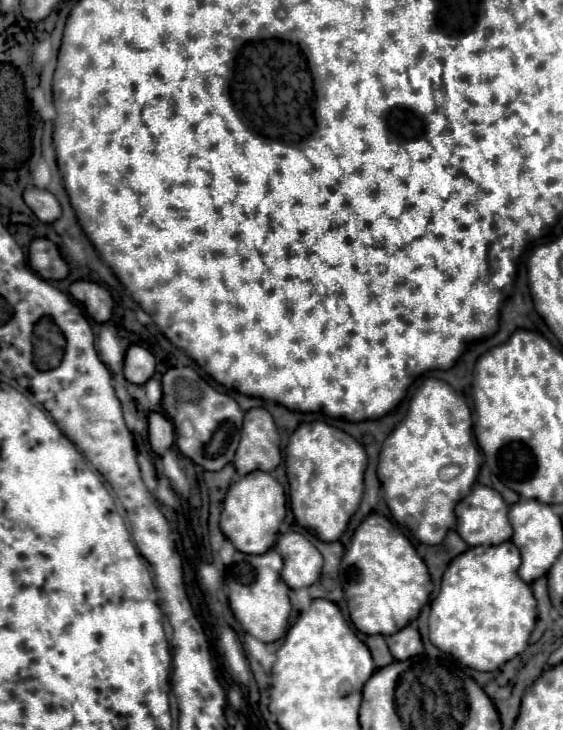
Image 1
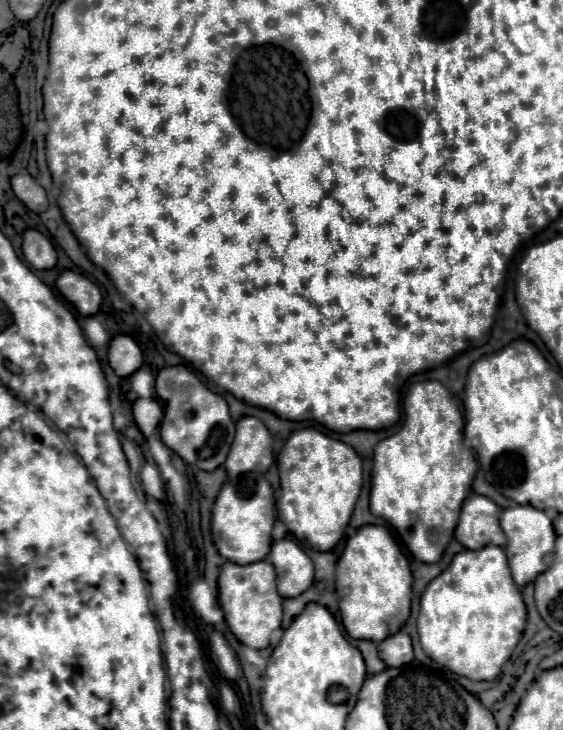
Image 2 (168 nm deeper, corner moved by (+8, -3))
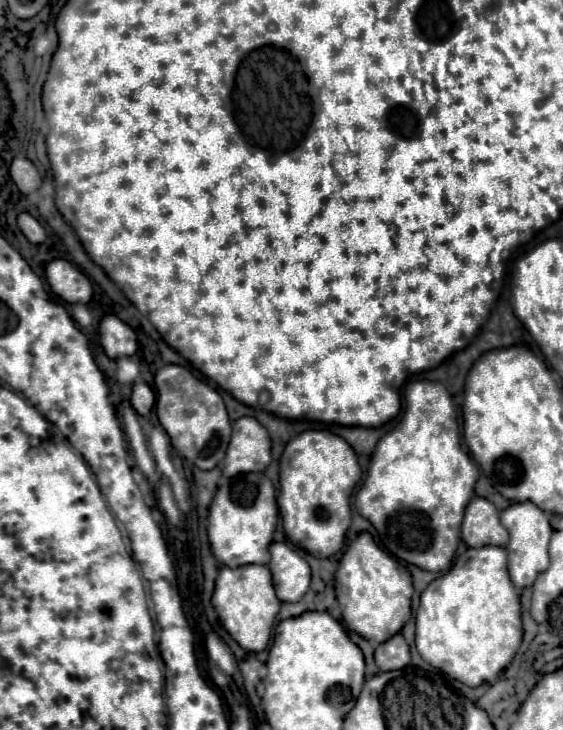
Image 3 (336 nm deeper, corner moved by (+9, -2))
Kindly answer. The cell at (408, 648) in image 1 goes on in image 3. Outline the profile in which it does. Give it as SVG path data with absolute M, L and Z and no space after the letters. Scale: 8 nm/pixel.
M395 634L391 640L387 640L375 648L375 664L383 672L405 668L409 664L409 660L411 660L409 646L401 634Z

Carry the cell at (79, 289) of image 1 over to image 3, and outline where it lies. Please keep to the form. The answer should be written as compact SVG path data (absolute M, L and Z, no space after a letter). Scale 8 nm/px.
M65 258L51 260L47 264L45 278L49 282L49 288L69 304L75 304L75 302L87 304L93 296L89 278Z

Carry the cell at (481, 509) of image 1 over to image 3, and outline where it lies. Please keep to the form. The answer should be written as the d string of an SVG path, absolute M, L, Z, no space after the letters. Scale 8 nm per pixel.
M475 496L465 508L465 518L461 526L463 542L471 548L483 546L507 546L507 530L499 522L499 510L485 498Z

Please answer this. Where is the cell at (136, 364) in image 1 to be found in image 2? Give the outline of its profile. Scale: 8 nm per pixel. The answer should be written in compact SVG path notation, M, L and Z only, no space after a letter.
M116 335L108 349L108 361L118 377L130 377L142 367L142 353L132 337Z

